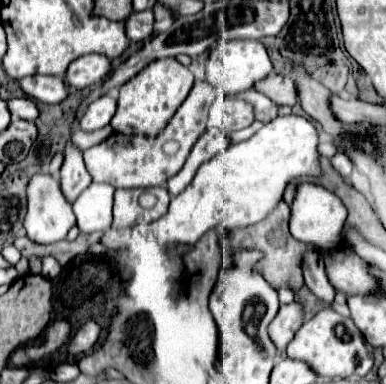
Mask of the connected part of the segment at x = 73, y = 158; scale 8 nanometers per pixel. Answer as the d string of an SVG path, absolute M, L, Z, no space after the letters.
M68 139L66 149L64 149L64 163L60 167L60 185L62 191L66 195L66 199L70 203L76 201L76 197L92 183L84 159L82 159L82 151L72 143L72 139Z

